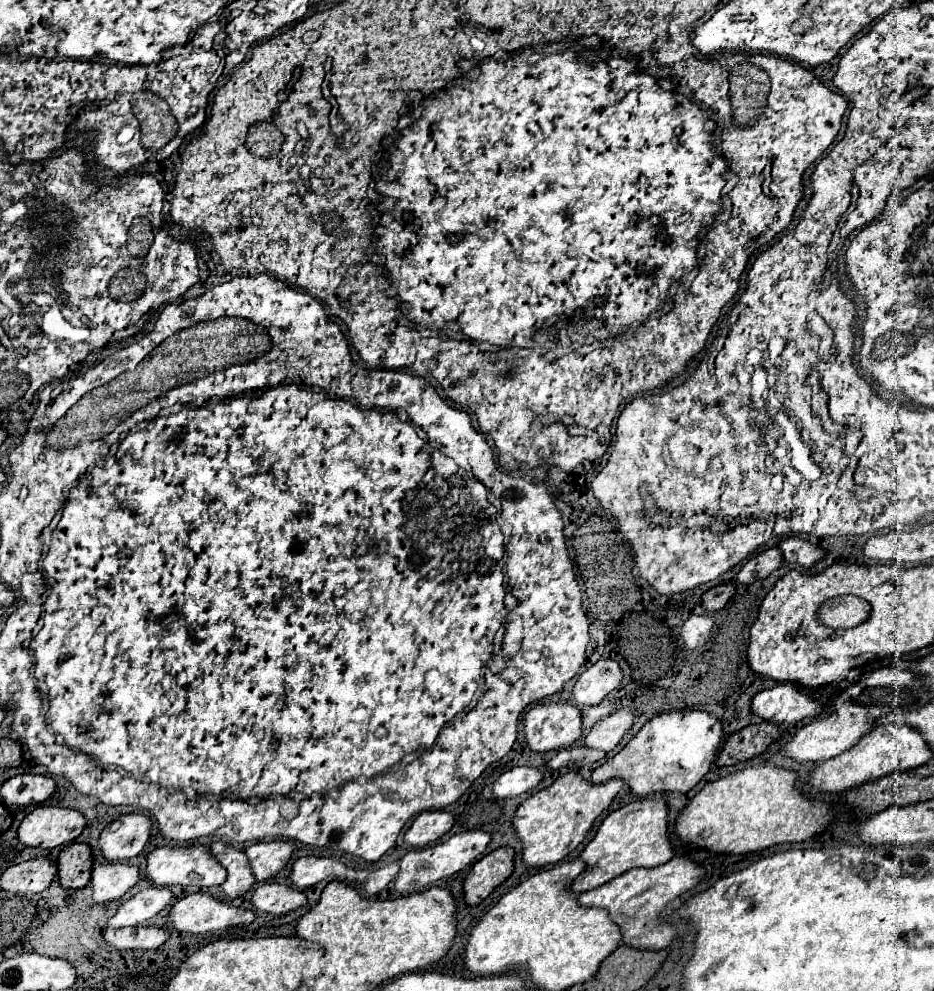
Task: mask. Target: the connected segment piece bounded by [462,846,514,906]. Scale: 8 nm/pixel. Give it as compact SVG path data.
M502 846L480 858L462 882L464 902L468 906L478 906L492 890L502 884L514 870L514 848Z

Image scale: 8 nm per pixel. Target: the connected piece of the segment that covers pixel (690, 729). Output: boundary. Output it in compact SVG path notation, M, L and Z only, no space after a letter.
M690 708L664 712L646 722L616 756L596 768L592 772L592 784L604 784L606 780L620 778L630 784L634 794L648 796L656 792L688 792L710 770L722 742L722 724L708 712Z

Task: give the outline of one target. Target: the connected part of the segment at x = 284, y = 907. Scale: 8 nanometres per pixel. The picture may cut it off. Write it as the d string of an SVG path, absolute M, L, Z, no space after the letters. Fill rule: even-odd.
M266 882L254 890L250 904L254 910L260 910L260 912L286 914L286 912L296 910L298 906L306 904L306 896L292 886Z

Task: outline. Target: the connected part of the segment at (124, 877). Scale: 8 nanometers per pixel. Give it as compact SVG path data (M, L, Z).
M104 864L92 870L94 902L110 902L122 898L138 882L138 868L130 864Z

